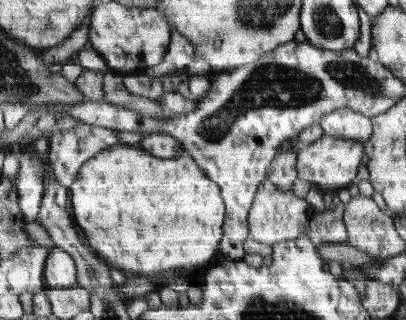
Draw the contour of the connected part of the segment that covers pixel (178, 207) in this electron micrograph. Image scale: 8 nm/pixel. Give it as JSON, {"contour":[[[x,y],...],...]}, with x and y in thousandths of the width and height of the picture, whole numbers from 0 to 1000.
{"contour":[[[288,450],[286,456],[278,456],[268,466],[254,469],[244,475],[234,491],[224,494],[204,522],[200,525],[200,534],[195,538],[195,547],[190,550],[190,563],[177,575],[177,581],[170,588],[172,609],[175,609],[175,638],[180,650],[180,678],[185,678],[182,691],[200,709],[200,722],[204,722],[204,734],[214,741],[214,766],[254,809],[254,816],[264,816],[264,803],[268,803],[268,822],[273,828],[288,828],[293,841],[313,841],[313,847],[337,847],[337,863],[342,853],[357,853],[362,863],[377,859],[377,853],[392,853],[392,847],[416,847],[416,841],[436,841],[436,834],[485,834],[495,838],[515,819],[530,794],[542,788],[542,769],[547,766],[547,753],[552,744],[552,703],[557,700],[557,631],[549,625],[549,597],[542,591],[542,581],[534,569],[522,566],[520,556],[495,528],[495,516],[485,509],[468,484],[451,481],[441,494],[426,494],[426,497],[411,497],[411,494],[394,494],[382,488],[374,478],[367,478],[362,469],[352,469],[347,459],[328,463],[318,453],[298,453]]]}

